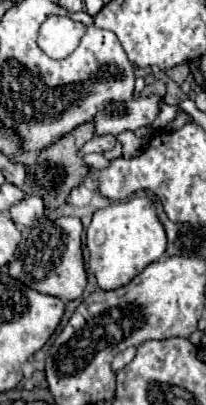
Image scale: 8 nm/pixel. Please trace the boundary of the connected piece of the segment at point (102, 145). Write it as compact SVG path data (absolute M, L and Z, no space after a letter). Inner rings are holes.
M94 136L92 140L88 140L82 148L80 148L80 156L84 154L90 154L90 152L106 152L106 150L112 150L116 144L116 138L114 136Z

